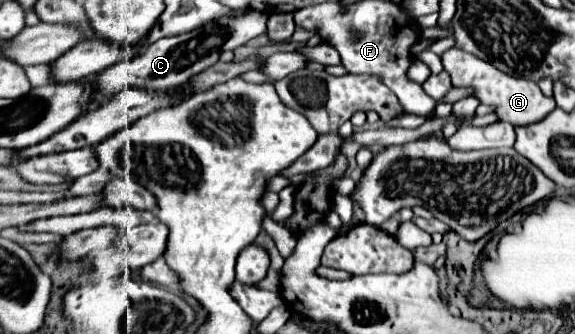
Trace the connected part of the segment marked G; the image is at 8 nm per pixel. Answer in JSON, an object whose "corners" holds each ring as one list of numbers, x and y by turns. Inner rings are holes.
{"corners":[[457,47,447,49,441,55,443,67,445,71,451,75,451,83,453,87,471,87,473,89,473,97,477,98,482,104,493,105,495,113,501,121,513,123,515,127,519,125,529,125,529,123,537,123,539,119,543,119,545,115,549,115,557,105,553,97,545,97,539,89,537,83,527,81,527,79,517,79,511,77,499,69,495,69,493,65,489,65,487,61,465,53]]}

